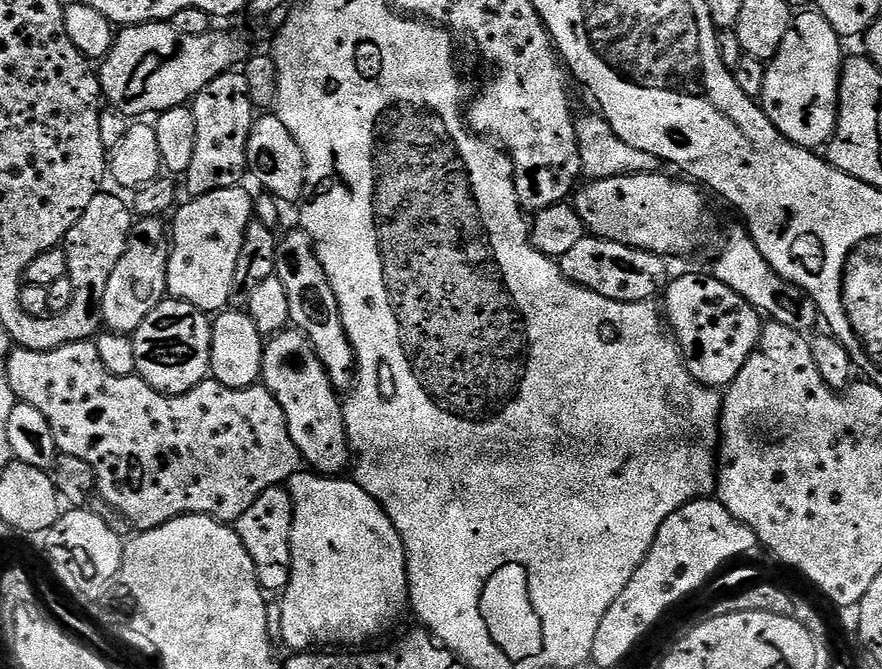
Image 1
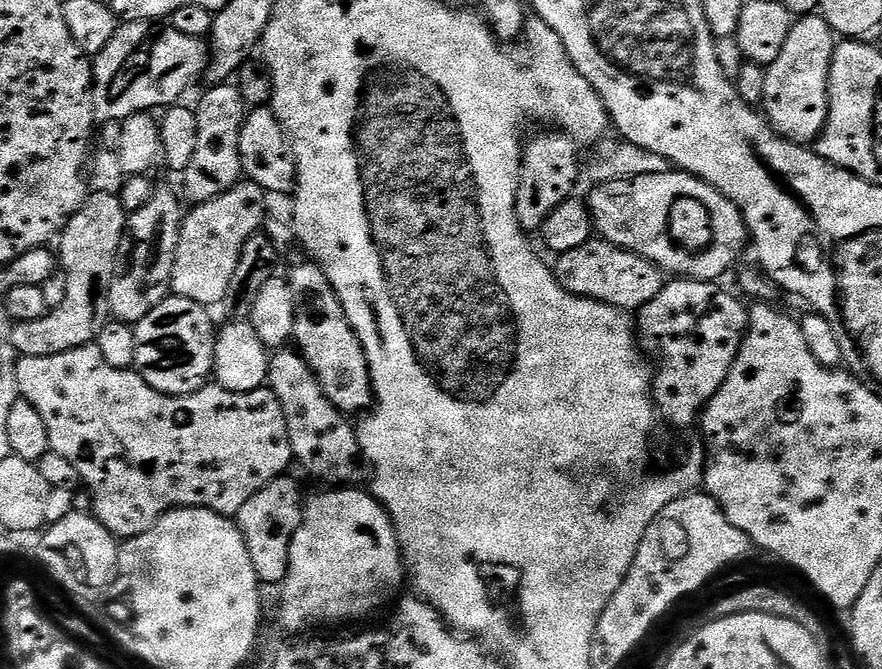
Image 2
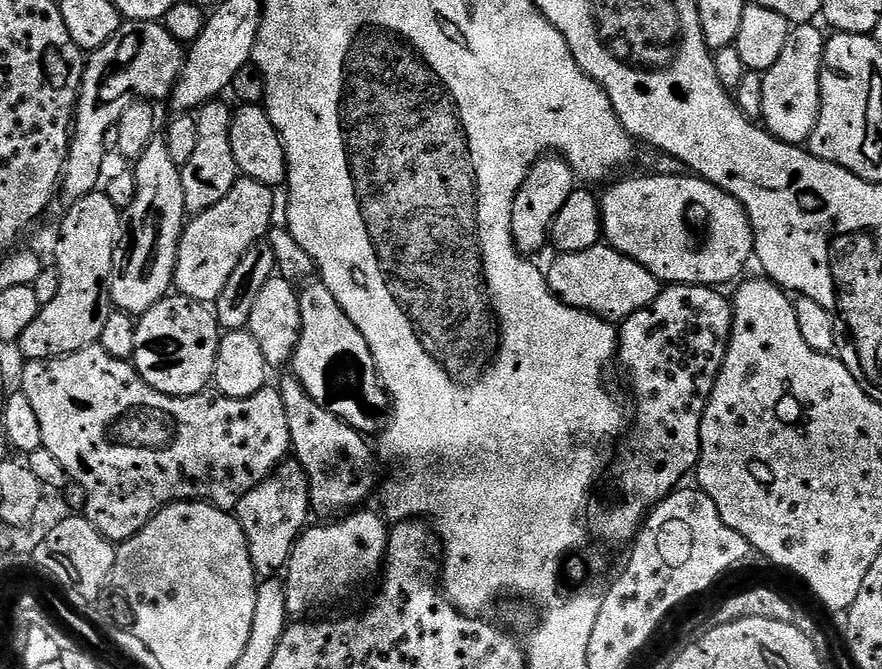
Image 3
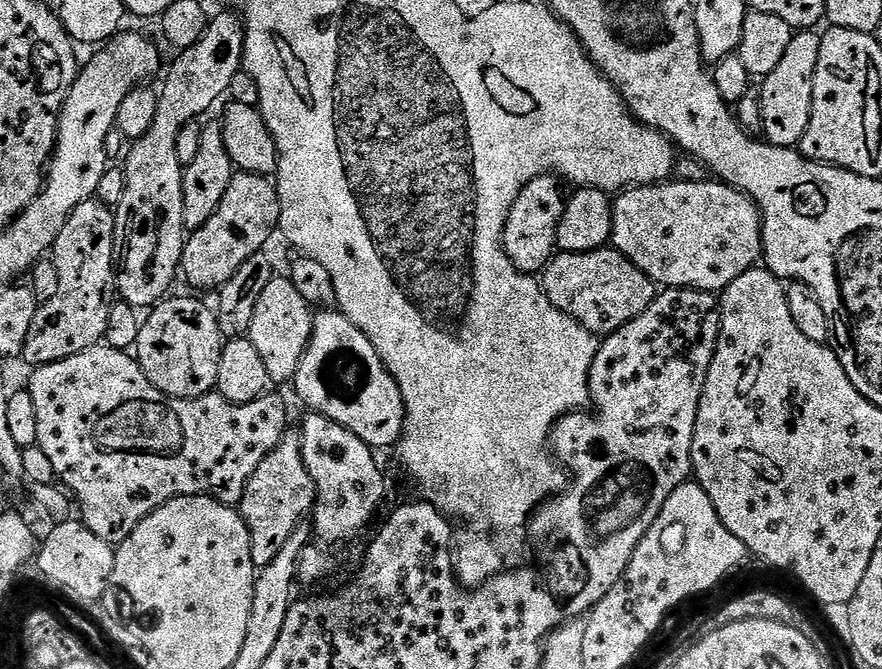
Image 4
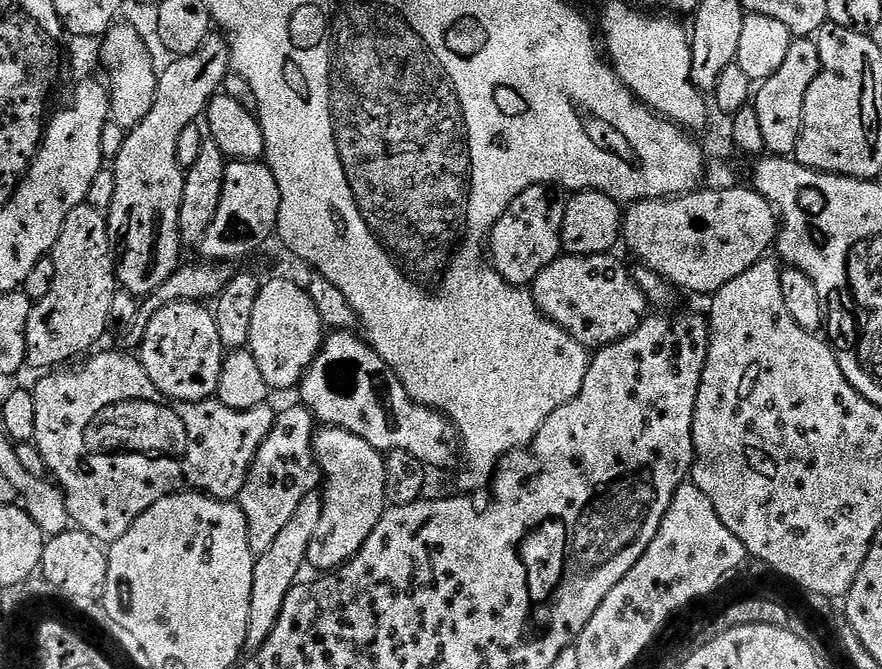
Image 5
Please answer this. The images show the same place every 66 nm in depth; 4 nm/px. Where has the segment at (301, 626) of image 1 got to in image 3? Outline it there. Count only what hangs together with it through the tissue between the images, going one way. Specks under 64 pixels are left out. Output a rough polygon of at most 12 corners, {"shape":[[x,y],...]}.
{"shape":[[349,511],[300,533],[284,584],[289,617],[383,569],[390,528]]}

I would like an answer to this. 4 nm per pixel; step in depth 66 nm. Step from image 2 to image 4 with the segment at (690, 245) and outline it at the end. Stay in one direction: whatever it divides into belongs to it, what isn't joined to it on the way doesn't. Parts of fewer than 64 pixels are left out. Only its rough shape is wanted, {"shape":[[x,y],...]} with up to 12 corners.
{"shape":[[723,182],[615,197],[610,244],[653,284],[719,294],[764,221]]}

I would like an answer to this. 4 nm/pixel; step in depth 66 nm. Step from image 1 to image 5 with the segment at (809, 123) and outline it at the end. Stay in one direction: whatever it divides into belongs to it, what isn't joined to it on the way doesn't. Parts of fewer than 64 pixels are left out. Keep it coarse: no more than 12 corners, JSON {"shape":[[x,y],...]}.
{"shape":[[793,39],[778,74],[755,89],[762,142],[795,153],[816,40]]}

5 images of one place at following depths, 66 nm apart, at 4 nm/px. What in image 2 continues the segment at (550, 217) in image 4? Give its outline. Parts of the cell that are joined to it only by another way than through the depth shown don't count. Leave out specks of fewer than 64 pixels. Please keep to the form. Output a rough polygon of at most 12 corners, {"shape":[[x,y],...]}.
{"shape":[[540,130],[522,148],[516,213],[539,233],[573,199],[582,160],[571,135]]}

